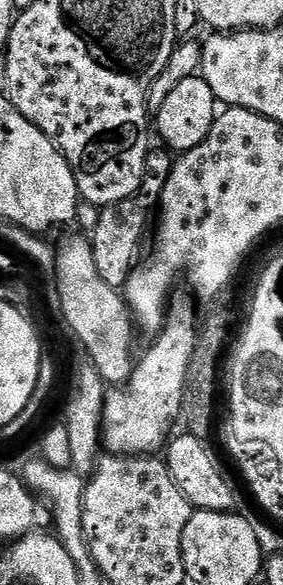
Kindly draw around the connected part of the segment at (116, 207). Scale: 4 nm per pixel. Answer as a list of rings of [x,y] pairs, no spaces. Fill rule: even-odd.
[[[160,146],[149,149],[146,170],[143,171],[142,186],[130,198],[101,209],[99,220],[91,229],[90,243],[95,266],[98,269],[99,277],[111,288],[123,289],[128,282],[148,218],[151,212],[153,215],[153,212],[159,207],[162,190],[165,189],[173,163],[173,155],[167,149]]]

